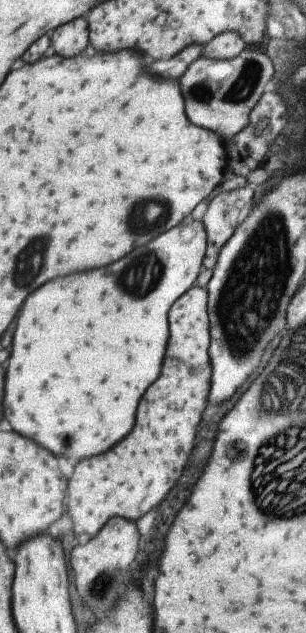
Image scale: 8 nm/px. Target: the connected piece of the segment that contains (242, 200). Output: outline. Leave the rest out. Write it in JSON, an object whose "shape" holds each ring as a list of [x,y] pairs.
{"shape":[[[246,185],[230,191],[219,191],[205,208],[199,210],[198,216],[204,222],[206,233],[206,248],[202,257],[203,268],[213,269],[219,249],[225,245],[233,229],[250,211],[251,199],[253,199],[252,186]]]}

